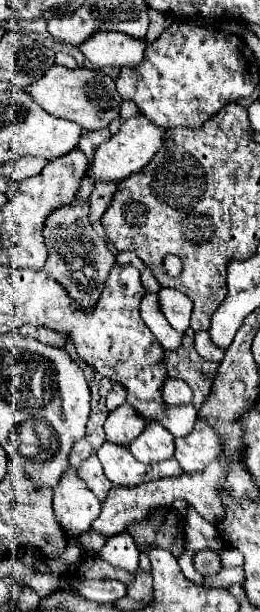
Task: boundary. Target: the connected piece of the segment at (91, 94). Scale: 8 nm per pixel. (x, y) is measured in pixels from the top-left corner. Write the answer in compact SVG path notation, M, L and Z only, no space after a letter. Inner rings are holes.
M53 65L39 81L27 85L25 91L35 103L39 103L39 107L43 107L43 111L59 119L71 119L85 131L107 127L119 115L121 107L121 97L115 89L115 81L101 69L69 69Z

